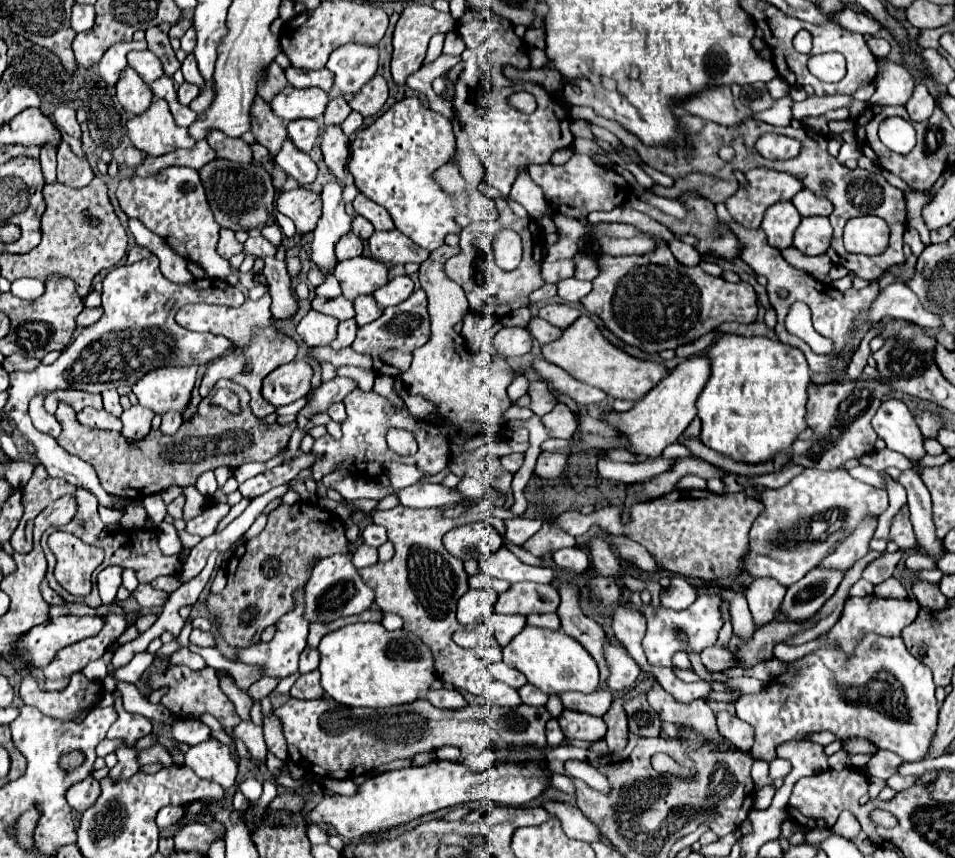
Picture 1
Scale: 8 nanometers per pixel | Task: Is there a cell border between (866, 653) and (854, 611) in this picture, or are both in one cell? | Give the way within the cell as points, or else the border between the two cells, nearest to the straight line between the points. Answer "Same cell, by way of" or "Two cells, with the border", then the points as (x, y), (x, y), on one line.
Two cells, with the border (824, 649), (837, 649), (840, 653), (845, 653), (846, 657), (852, 657), (857, 646), (860, 645), (862, 637), (868, 633), (889, 638), (900, 636)

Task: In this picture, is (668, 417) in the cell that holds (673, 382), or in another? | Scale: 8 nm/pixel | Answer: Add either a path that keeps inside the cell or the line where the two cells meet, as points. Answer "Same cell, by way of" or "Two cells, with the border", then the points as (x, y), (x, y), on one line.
Same cell, by way of (670, 400)

